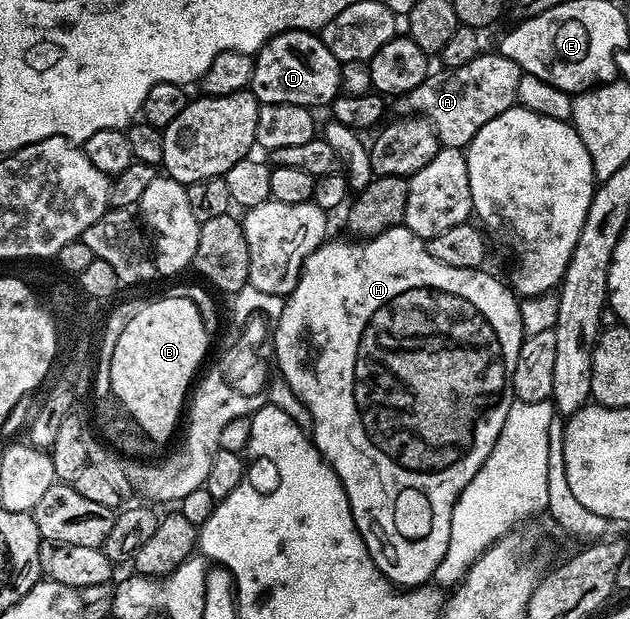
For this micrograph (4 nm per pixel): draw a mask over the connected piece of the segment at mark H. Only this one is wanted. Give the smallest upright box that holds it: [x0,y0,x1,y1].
[270,224,525,588]

